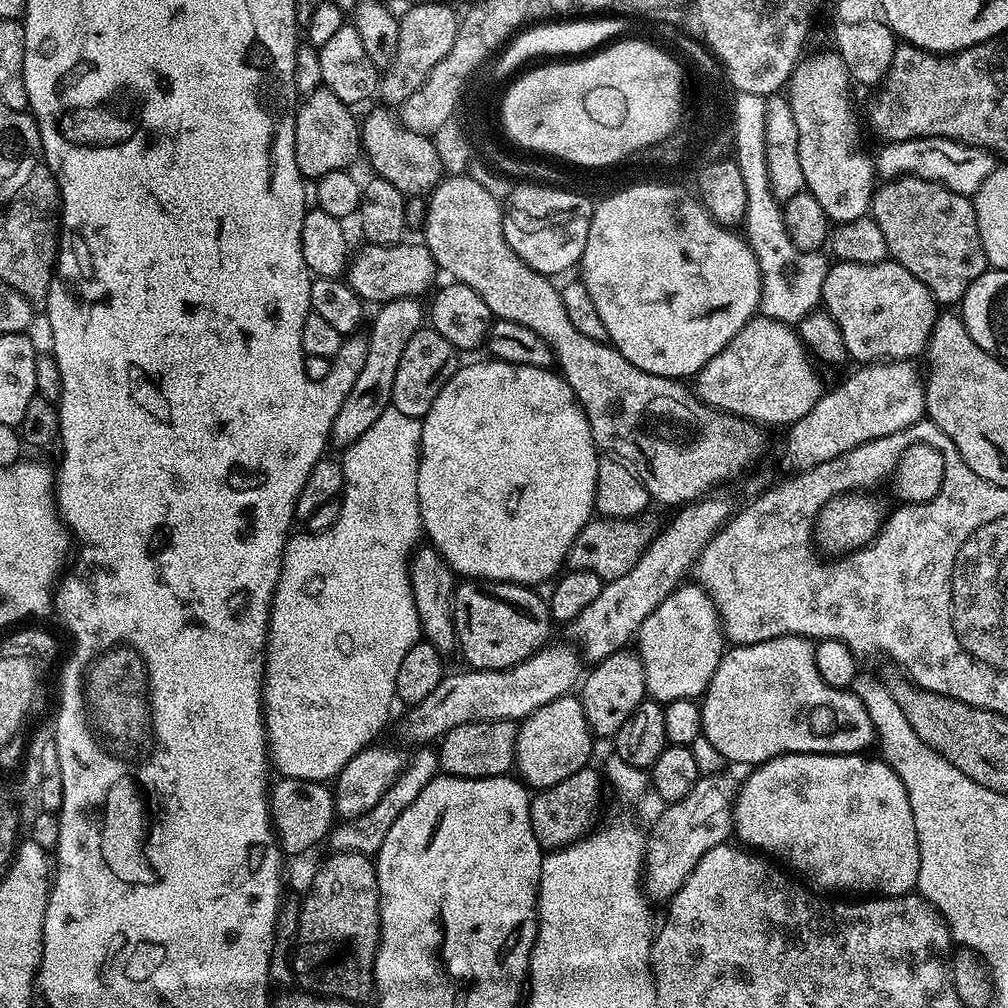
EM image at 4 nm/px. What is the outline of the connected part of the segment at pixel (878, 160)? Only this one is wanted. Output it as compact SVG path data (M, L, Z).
M919 136L916 140L893 140L883 145L884 149L874 160L874 168L881 177L899 178L917 176L935 184L946 186L958 194L972 198L986 182L994 167L994 156L985 148L960 144L941 136Z

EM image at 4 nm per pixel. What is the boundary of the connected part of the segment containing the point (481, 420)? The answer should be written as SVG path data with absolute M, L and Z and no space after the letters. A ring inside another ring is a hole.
M495 358L487 359L481 364L468 364L465 368L464 365L457 367L456 373L446 382L446 386L438 390L438 398L434 398L434 406L430 406L428 413L422 417L418 502L424 523L423 535L427 543L435 548L442 559L450 565L457 577L471 578L481 582L540 586L536 584L542 583L543 580L551 581L565 567L568 547L574 542L574 538L578 538L580 531L588 525L588 521L593 519L600 456L596 440L590 430L590 422L582 406L577 402L574 390L570 390L570 386L564 381L559 371L538 366L507 364Z

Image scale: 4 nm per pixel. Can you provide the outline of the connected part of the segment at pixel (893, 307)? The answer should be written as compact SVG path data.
M894 259L873 264L841 260L829 267L820 295L825 311L838 322L849 357L856 362L908 360L925 351L938 315L936 299Z

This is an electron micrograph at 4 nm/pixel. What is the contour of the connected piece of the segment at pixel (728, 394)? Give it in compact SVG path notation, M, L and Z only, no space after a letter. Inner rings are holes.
M760 314L749 320L746 326L742 326L742 330L734 334L732 341L718 354L714 354L714 358L710 358L708 365L695 377L694 391L710 407L733 412L736 416L742 416L761 426L791 426L795 420L810 414L810 410L814 410L814 402L818 402L818 398L826 391L826 385L820 381L819 374L812 369L808 358L810 356L804 341L800 339L799 331L793 325L783 324L781 320L771 320L770 317Z

